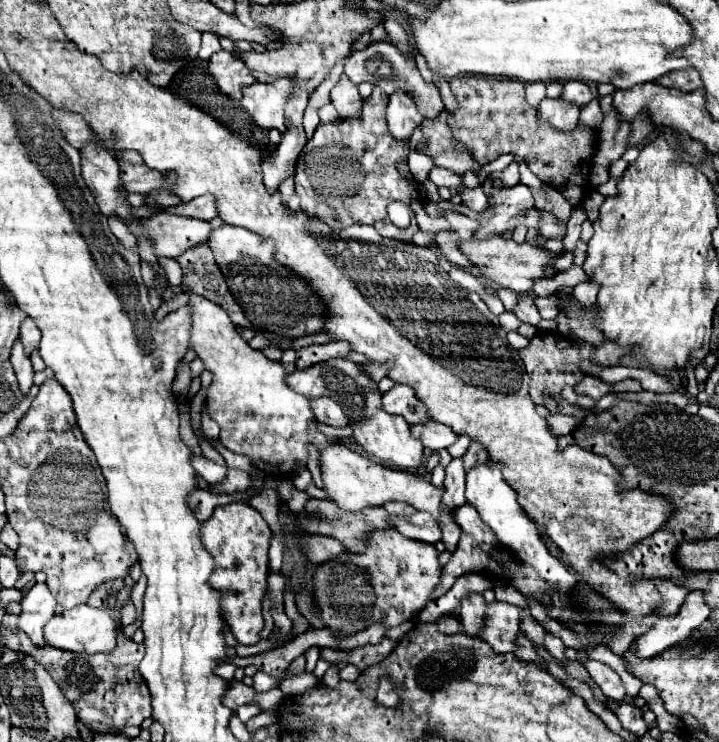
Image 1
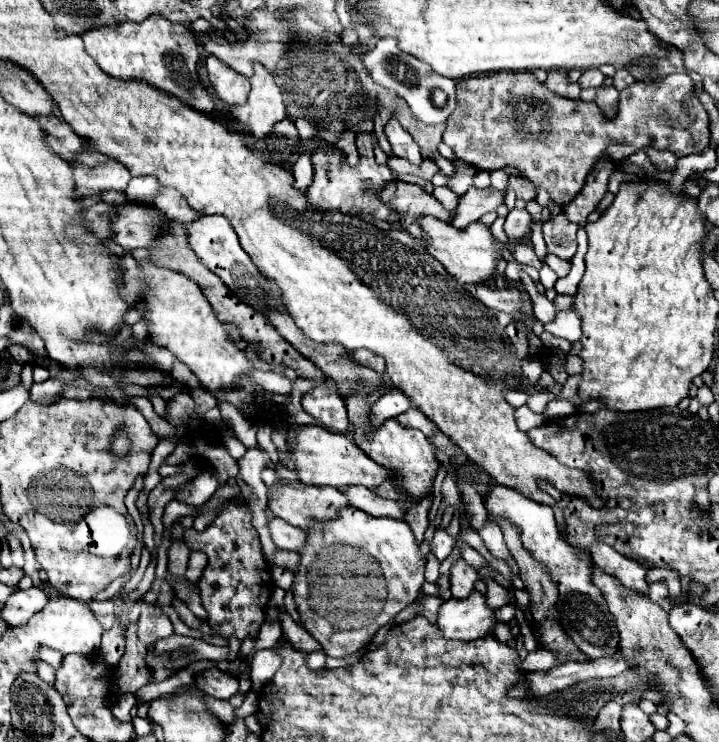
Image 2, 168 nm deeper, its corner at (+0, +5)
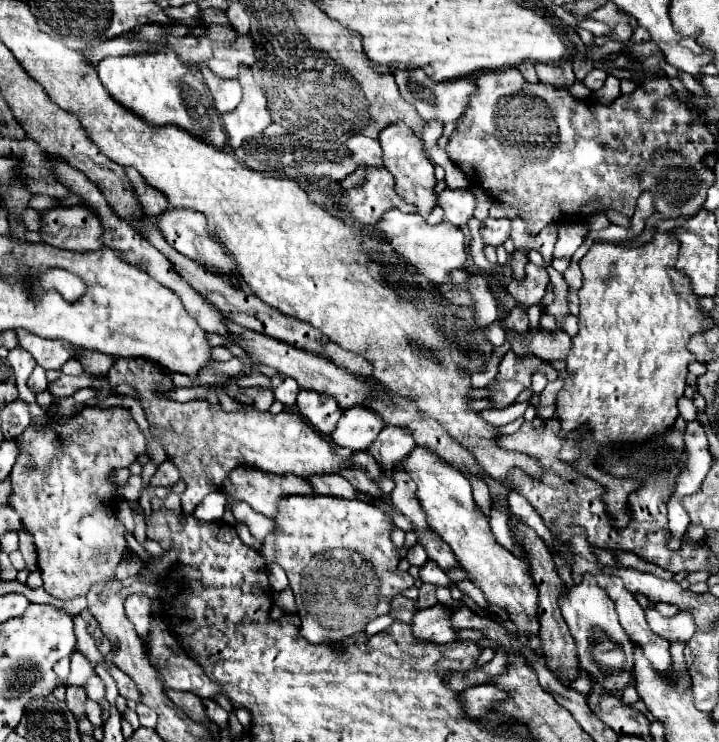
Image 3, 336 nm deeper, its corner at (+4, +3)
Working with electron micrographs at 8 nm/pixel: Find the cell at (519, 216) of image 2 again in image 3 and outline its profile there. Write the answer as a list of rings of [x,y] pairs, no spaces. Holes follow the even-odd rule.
[[[487,218],[487,220],[481,222],[481,230],[479,232],[481,232],[485,244],[499,246],[509,238],[509,230],[511,230],[511,220],[509,218],[501,218],[501,220]]]

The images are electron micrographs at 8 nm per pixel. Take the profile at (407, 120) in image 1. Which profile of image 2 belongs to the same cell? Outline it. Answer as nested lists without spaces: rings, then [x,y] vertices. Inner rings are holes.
[[[395,114],[385,124],[385,136],[387,136],[387,140],[389,140],[395,156],[407,158],[413,164],[419,164],[419,160],[423,160],[421,152],[419,152],[419,146],[415,144],[415,140],[411,138],[411,134],[399,124],[399,120],[397,120]]]

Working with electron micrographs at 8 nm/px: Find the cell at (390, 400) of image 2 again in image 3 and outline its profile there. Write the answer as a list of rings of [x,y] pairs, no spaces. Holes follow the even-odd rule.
[[[353,408],[339,418],[335,430],[331,432],[331,440],[333,444],[349,448],[353,452],[367,450],[377,438],[377,434],[383,430],[383,426],[385,422],[377,412]]]

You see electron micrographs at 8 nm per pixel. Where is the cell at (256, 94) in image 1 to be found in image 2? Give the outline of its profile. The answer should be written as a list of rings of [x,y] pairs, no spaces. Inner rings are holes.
[[[255,64],[253,68],[253,88],[247,96],[247,102],[241,106],[233,106],[231,114],[243,122],[249,134],[253,134],[255,138],[263,138],[273,130],[277,122],[285,118],[285,102],[269,70],[261,64]]]

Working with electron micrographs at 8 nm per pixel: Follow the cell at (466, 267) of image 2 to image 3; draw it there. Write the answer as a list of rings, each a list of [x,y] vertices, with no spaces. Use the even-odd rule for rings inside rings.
[[[391,208],[375,224],[375,230],[379,232],[379,236],[393,242],[393,250],[399,256],[403,256],[409,266],[421,272],[433,286],[441,286],[449,282],[451,270],[463,268],[467,262],[467,248],[463,242],[463,232],[455,226],[447,226],[447,222],[429,226],[419,214],[403,214],[397,208]]]

